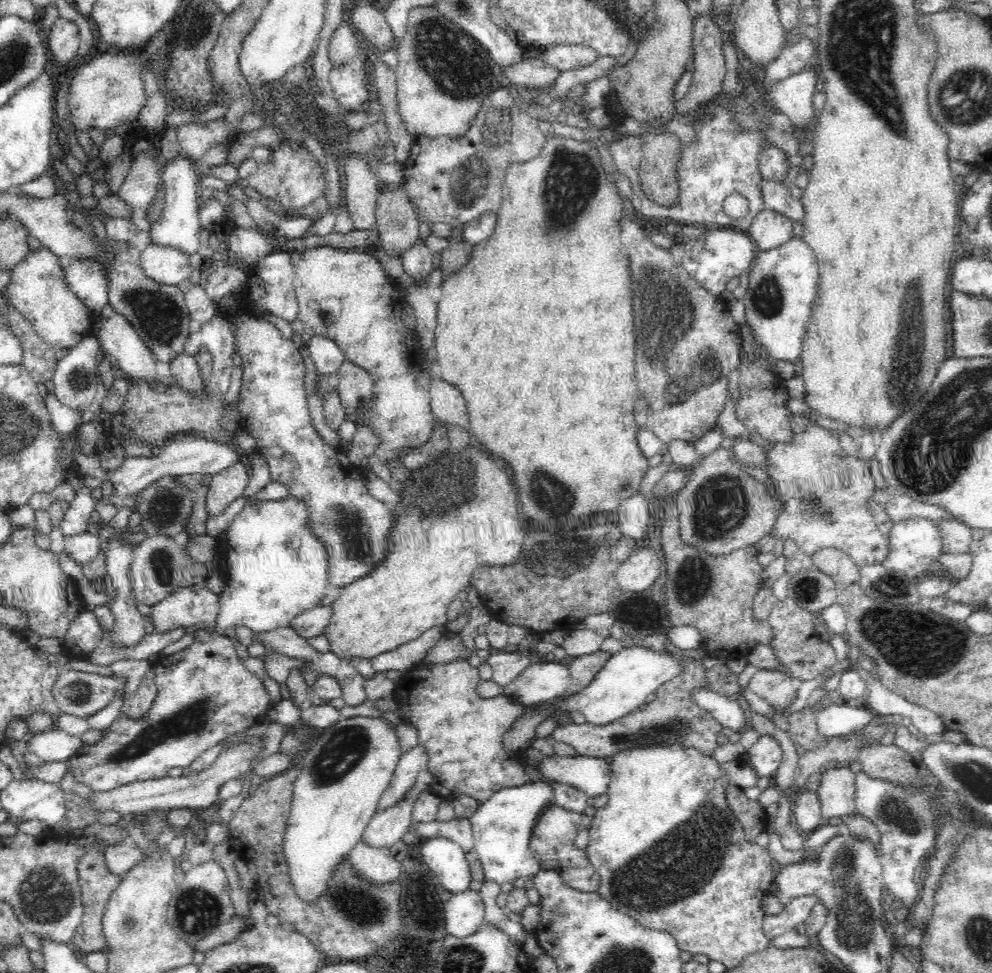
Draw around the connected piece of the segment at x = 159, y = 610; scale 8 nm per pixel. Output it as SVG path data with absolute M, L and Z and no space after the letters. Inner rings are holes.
M200 582L194 586L184 586L170 596L151 606L154 632L166 634L178 627L197 624L214 631L214 622L219 612L219 597L207 593Z

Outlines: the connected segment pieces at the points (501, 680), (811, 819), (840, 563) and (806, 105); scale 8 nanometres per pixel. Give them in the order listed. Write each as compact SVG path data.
M506 650L492 652L486 662L493 668L494 682L501 687L510 684L518 674L531 662L528 652L523 650Z
M807 788L799 790L794 796L793 813L796 818L793 825L800 834L808 835L816 831L823 819L818 793Z
M820 548L810 557L813 566L831 576L836 583L858 583L860 567L845 552L834 548Z
M809 67L784 80L772 82L766 98L776 109L790 117L797 129L804 130L814 120L814 112L817 111L812 106L814 92L817 91L814 86L816 71Z

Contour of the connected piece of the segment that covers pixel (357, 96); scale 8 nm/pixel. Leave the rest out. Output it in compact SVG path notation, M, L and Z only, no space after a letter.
M364 52L354 62L332 66L329 73L329 83L332 84L334 96L338 102L352 112L364 110L364 104L370 100L370 90L366 86L366 72L364 68Z

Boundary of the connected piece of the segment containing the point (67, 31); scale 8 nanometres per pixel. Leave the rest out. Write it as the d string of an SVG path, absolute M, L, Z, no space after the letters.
M58 18L52 25L48 35L47 50L52 58L58 62L58 66L64 66L70 62L78 52L80 46L80 30L74 22L64 18Z

